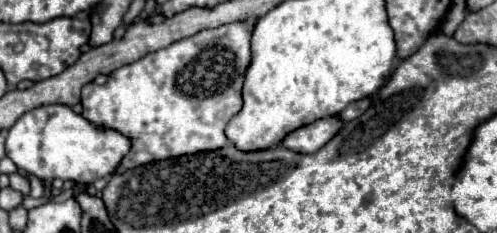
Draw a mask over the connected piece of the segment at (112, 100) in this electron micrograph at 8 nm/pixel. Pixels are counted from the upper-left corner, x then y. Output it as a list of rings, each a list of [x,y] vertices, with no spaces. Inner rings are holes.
[[[243,20],[243,22],[231,22],[231,24],[225,24],[225,26],[219,26],[219,28],[211,28],[211,30],[201,30],[197,34],[189,36],[189,38],[183,38],[181,42],[173,42],[167,48],[151,52],[151,54],[147,54],[145,58],[141,58],[141,60],[137,60],[133,64],[127,64],[127,66],[121,66],[121,68],[113,70],[103,86],[95,86],[95,84],[85,84],[83,86],[83,92],[81,92],[83,116],[89,122],[93,122],[93,124],[115,128],[115,130],[123,132],[133,142],[129,154],[123,158],[121,168],[117,168],[117,172],[123,172],[123,168],[135,168],[135,166],[141,166],[141,164],[147,164],[147,162],[153,162],[153,160],[165,160],[165,158],[175,158],[175,156],[195,154],[195,152],[205,152],[205,150],[219,150],[221,146],[227,144],[225,126],[243,106],[241,88],[243,88],[243,74],[245,74],[245,70],[249,68],[249,62],[251,62],[251,34],[253,34],[253,26],[255,26],[255,20]]]

